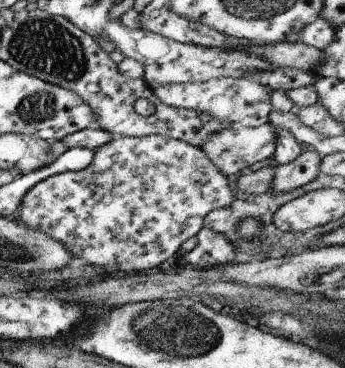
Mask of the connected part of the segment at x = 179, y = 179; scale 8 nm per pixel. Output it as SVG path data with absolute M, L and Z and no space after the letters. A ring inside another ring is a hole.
M150 135L148 137L119 137L113 138L95 151L92 162L82 170L66 171L58 173L54 176L45 178L30 188L22 202L20 202L20 218L27 227L32 227L34 230L39 230L50 236L52 240L56 240L64 245L64 248L70 252L70 256L74 258L84 258L86 262L92 266L102 266L108 273L122 272L126 275L134 272L145 272L158 267L162 262L165 262L170 256L179 255L181 252L182 242L188 240L195 234L200 232L203 227L203 220L206 214L212 212L214 209L223 210L228 208L234 200L234 194L228 185L226 175L223 175L214 164L212 160L206 156L206 152L200 147L192 146L187 142L168 138L166 135Z

